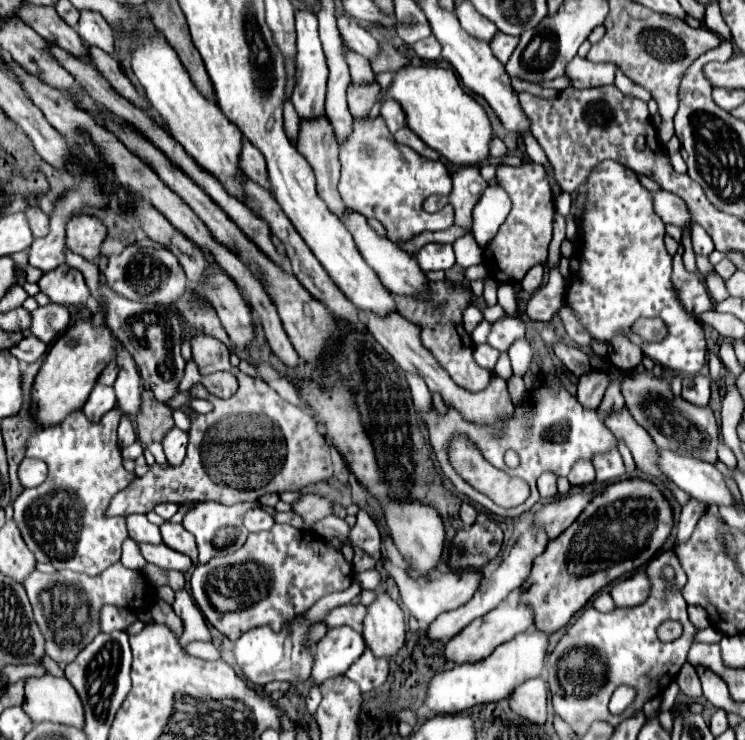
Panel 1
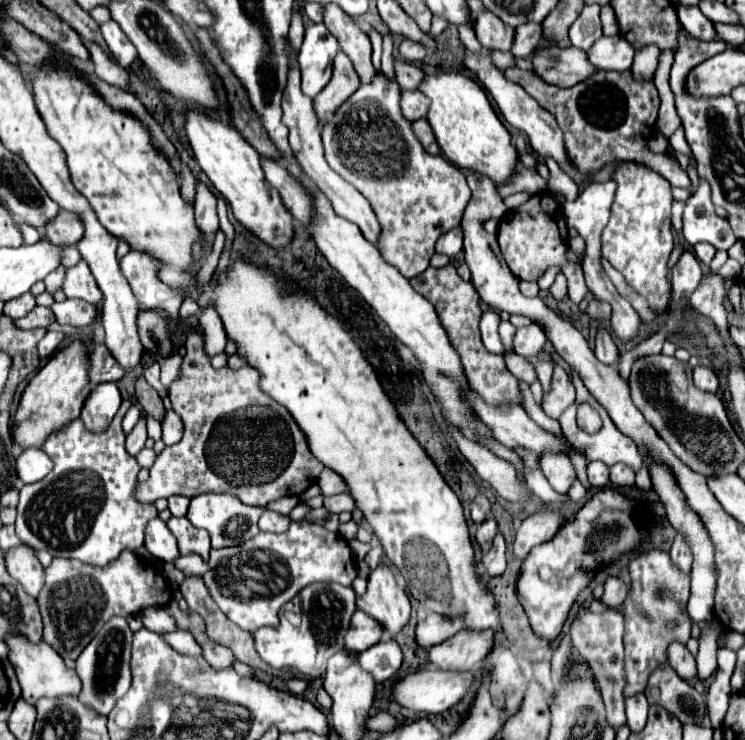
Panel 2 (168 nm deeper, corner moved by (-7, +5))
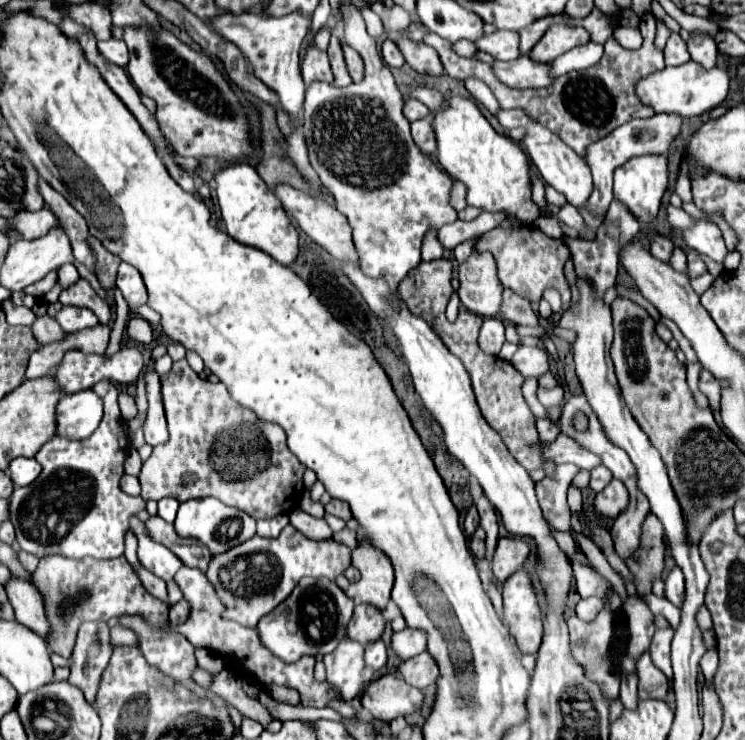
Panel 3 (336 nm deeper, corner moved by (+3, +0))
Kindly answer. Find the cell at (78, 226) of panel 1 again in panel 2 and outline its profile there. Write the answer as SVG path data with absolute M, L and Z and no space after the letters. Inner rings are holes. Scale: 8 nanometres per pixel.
M59 211L59 215L45 227L45 235L53 245L71 247L83 239L83 219L69 211Z

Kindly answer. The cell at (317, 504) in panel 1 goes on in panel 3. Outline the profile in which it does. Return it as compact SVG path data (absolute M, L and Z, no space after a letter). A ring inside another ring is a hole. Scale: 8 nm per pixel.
M331 500L331 502L325 506L325 512L333 514L333 516L345 520L345 522L351 518L351 508L349 508L349 504L343 502L343 500Z

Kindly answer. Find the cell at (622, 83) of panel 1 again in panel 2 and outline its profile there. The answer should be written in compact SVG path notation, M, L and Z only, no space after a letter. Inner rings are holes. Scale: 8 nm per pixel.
M615 35L615 37L599 39L587 51L587 55L589 55L591 63L595 63L595 67L599 67L599 69L625 73L633 65L635 49L625 39L621 39L621 35Z

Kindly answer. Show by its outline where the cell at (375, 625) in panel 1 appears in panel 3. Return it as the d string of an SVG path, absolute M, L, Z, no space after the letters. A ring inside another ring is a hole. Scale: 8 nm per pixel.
M359 540L351 554L351 564L361 572L361 578L347 588L347 594L385 610L393 586L393 566L389 556L379 548Z

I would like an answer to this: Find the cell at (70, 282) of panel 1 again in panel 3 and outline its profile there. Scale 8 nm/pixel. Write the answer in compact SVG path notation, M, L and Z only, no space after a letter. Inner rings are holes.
M85 278L75 282L71 288L65 288L59 296L59 302L65 306L85 306L85 308L93 310L101 324L109 324L109 320L111 320L109 304L93 290L93 286Z

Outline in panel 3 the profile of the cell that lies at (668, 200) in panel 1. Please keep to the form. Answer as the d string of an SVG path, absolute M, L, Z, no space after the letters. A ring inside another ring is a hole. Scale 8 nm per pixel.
M695 220L695 224L691 228L683 230L683 238L685 238L687 246L697 250L699 254L709 256L717 264L723 264L723 260L729 252L723 242L721 230L713 222L707 222L707 220Z

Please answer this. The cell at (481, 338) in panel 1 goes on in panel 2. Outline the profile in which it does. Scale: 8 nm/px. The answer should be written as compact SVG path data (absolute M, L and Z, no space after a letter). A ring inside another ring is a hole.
M501 321L501 323L499 323L499 337L501 337L501 341L503 341L505 347L511 347L513 333L515 333L515 327L513 327L509 321Z

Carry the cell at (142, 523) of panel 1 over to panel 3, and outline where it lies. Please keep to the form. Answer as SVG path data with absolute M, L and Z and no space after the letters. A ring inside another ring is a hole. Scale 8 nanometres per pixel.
M137 516L133 520L129 520L129 526L137 534L137 538L139 538L137 556L139 556L141 566L145 570L149 570L151 574L155 574L157 578L165 580L165 582L173 580L173 576L177 574L177 570L183 566L183 562L169 548L165 548L163 544L157 544L155 540L151 540L145 534L143 522Z

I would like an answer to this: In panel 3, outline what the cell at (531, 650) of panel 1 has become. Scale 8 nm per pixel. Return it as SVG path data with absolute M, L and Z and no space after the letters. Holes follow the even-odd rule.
M385 674L373 680L361 696L361 706L365 706L365 710L369 710L375 720L383 722L391 722L397 716L409 716L417 712L421 702L421 690L401 684L401 678L395 674Z

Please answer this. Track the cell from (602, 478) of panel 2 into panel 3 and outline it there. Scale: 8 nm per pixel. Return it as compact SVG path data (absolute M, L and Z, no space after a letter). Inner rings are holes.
M597 466L597 468L591 470L591 484L589 484L589 488L593 492L601 492L611 482L611 478L613 476L611 476L611 472L605 466Z

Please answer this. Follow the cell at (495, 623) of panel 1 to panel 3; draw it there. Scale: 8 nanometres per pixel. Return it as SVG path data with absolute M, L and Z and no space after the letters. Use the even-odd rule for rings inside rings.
M423 652L411 660L401 662L399 674L405 684L423 690L423 688L435 684L437 676L439 676L439 668L437 668L435 660L429 656L429 652Z

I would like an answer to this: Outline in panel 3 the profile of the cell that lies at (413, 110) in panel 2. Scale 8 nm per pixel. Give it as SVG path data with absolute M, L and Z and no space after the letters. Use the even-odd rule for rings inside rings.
M411 98L411 100L407 100L407 102L405 102L403 112L405 112L405 116L407 116L407 120L409 120L409 122L415 122L415 120L425 118L425 116L429 114L429 108L427 108L423 102L419 102L419 100Z

